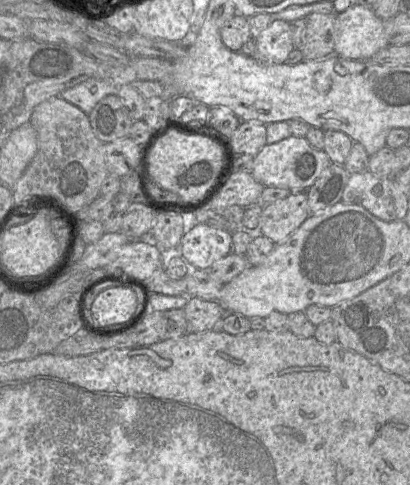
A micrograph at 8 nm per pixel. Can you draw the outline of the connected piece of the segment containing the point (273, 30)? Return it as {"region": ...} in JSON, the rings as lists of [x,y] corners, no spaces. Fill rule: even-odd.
{"region":[[[273,20],[256,37],[254,58],[261,63],[283,64],[293,49],[291,23]]]}

